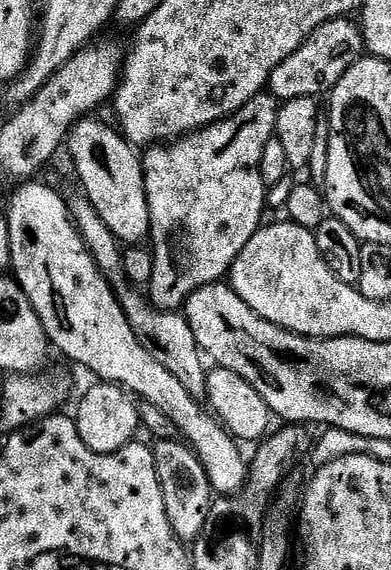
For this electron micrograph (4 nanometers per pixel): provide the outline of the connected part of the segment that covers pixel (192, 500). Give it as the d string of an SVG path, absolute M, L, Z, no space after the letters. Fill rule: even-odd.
M183 441L155 443L156 471L160 487L166 500L166 514L177 538L185 544L192 544L201 537L204 525L212 514L214 489L204 466L191 446ZM200 534L200 535L199 535Z

